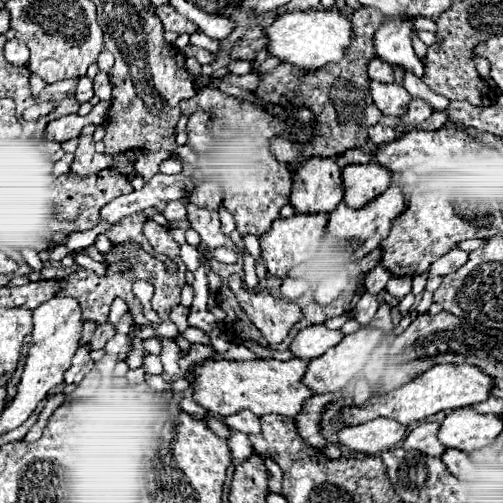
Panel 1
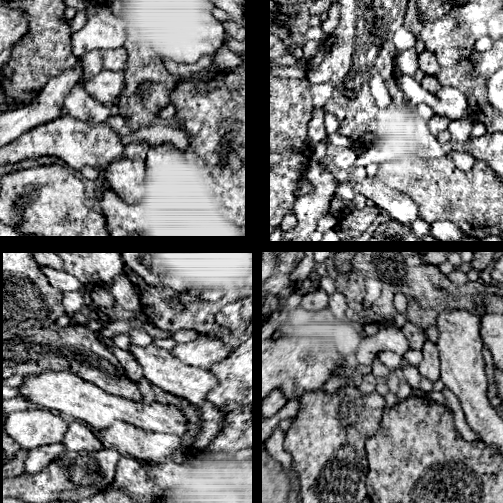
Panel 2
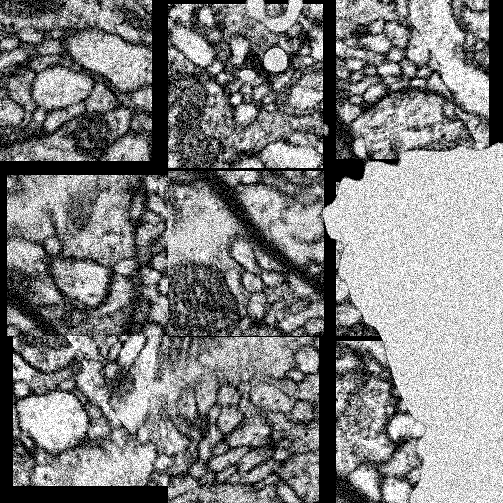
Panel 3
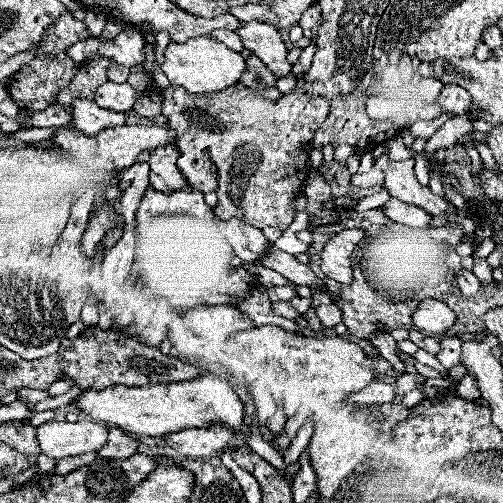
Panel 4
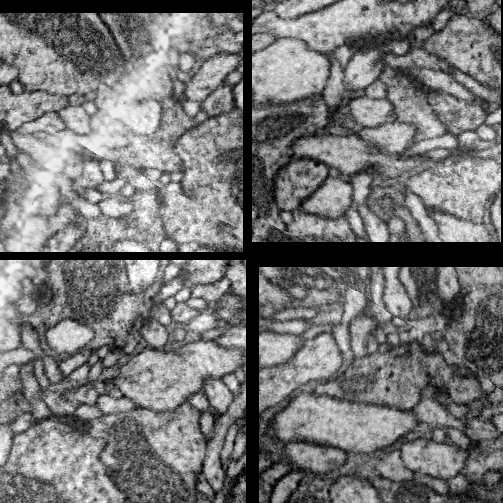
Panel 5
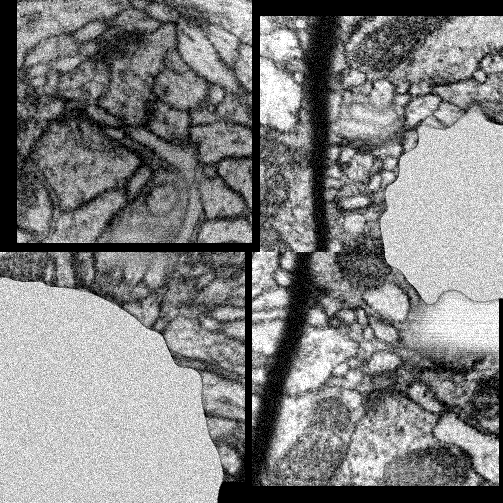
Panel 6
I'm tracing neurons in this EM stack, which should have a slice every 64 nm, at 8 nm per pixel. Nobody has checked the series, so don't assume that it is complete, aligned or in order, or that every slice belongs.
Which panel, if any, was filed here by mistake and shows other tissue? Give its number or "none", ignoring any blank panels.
none

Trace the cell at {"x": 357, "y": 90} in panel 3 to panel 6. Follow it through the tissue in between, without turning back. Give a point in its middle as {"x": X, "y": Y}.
{"x": 384, "y": 362}

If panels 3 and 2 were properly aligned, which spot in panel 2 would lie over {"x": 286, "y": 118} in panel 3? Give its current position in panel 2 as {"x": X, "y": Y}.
{"x": 500, "y": 290}

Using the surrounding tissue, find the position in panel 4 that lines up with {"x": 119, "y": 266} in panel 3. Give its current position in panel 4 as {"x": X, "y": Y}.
{"x": 264, "y": 229}

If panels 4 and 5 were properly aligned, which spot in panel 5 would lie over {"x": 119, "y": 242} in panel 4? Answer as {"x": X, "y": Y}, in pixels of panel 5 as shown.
{"x": 400, "y": 286}

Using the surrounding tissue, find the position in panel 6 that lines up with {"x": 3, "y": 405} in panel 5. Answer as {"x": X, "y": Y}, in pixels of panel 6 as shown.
{"x": 443, "y": 378}

